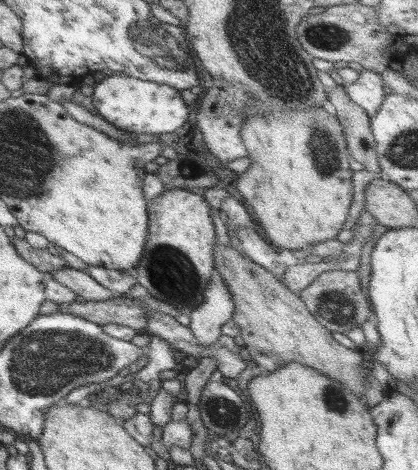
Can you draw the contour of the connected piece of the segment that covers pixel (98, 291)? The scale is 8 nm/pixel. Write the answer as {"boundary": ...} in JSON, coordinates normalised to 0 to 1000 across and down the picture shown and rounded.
{"boundary":[[[148,568],[127,581],[112,581],[112,594],[117,591],[153,606],[160,615],[167,615],[179,630],[201,636],[203,643],[242,643],[270,634],[270,628],[261,623],[263,619],[258,615],[237,606],[206,581],[175,570]]]}

